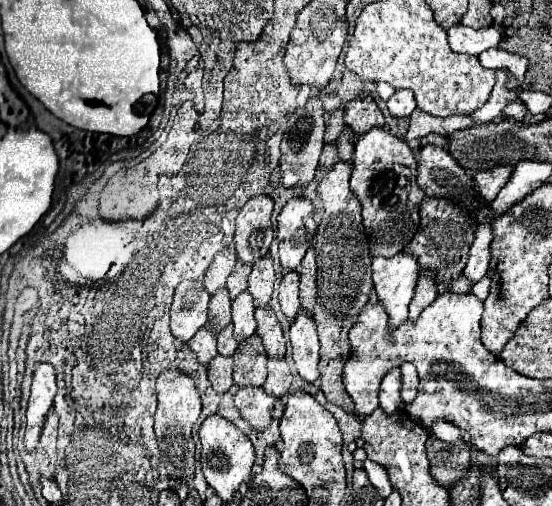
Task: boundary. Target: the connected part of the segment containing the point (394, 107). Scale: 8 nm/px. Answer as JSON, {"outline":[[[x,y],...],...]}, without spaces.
{"outline":[[[398,90],[388,100],[388,110],[394,118],[408,118],[408,114],[414,108],[416,108],[416,100],[414,100],[414,94],[410,90]]]}

